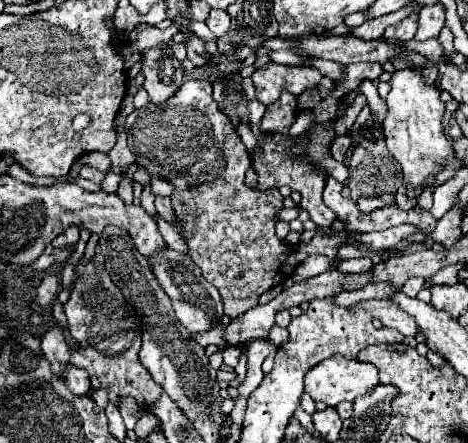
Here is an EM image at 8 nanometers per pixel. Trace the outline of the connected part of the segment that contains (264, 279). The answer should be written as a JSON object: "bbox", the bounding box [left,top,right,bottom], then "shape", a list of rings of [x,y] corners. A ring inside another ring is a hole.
{"bbox":[124,80,418,320],"shape":[[[190,80],[182,84],[180,90],[172,98],[168,98],[168,102],[160,106],[148,102],[146,106],[128,114],[124,130],[128,134],[128,148],[136,156],[134,164],[146,168],[150,176],[160,176],[162,180],[168,180],[174,186],[170,194],[172,210],[176,214],[176,220],[182,224],[180,234],[188,244],[188,254],[192,254],[192,260],[200,266],[204,278],[218,288],[224,304],[224,314],[230,316],[232,320],[244,314],[246,310],[258,306],[258,298],[266,290],[272,290],[274,286],[282,284],[310,254],[324,254],[328,258],[336,258],[338,244],[342,244],[348,238],[352,238],[358,246],[366,250],[368,248],[386,250],[398,244],[400,240],[404,240],[406,236],[418,232],[416,226],[404,224],[384,232],[370,232],[370,234],[352,234],[346,230],[332,235],[316,234],[310,242],[294,244],[294,246],[280,240],[276,236],[276,222],[278,222],[278,212],[284,208],[282,204],[284,196],[280,194],[278,188],[258,192],[246,186],[244,174],[250,166],[248,150],[242,144],[240,136],[236,134],[232,120],[220,112],[216,100],[212,98],[212,86],[208,82]]]}

